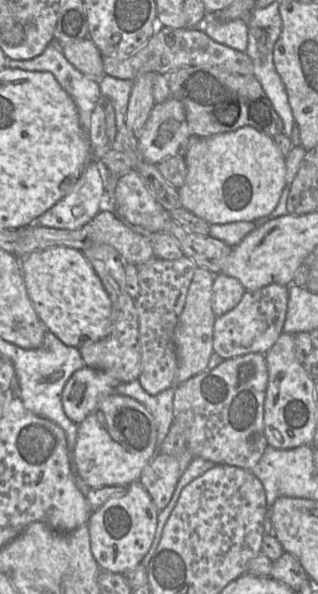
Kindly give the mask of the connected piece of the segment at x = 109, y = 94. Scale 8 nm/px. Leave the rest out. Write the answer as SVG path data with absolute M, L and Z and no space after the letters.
M104 75L99 80L99 87L102 99L109 100L114 107L117 135L125 122L133 81Z

